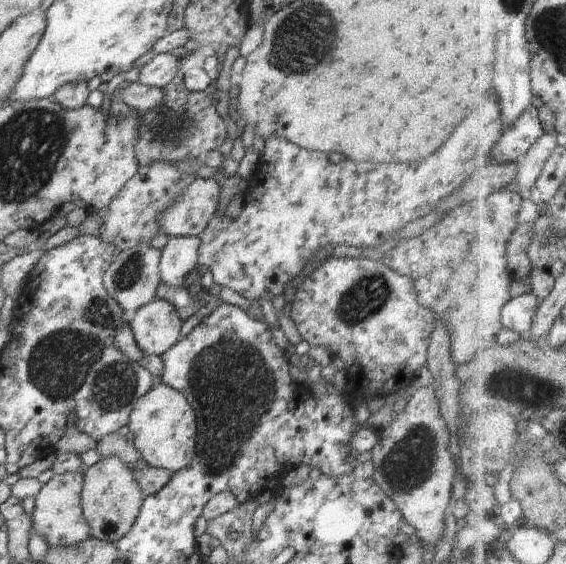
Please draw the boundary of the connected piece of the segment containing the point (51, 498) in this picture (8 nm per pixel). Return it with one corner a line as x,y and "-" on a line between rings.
83,472
54,475
51,480
42,485
39,494
35,497
32,528
51,548
70,547
91,537
80,499
83,481

